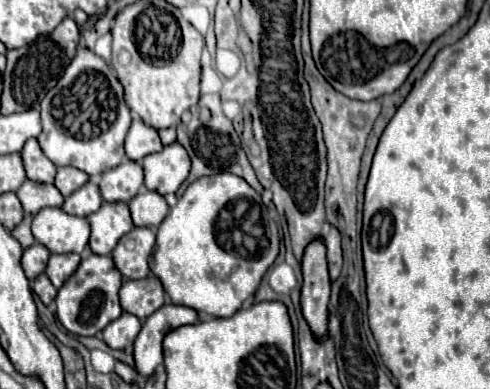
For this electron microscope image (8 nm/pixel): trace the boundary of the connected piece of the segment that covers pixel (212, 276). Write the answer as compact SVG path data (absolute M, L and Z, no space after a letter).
M235 174L203 176L189 184L177 206L171 208L167 218L157 230L157 244L151 254L151 272L161 278L165 292L173 304L183 304L193 310L203 310L211 316L233 316L243 302L255 294L267 268L279 254L279 228L269 216L261 196Z

